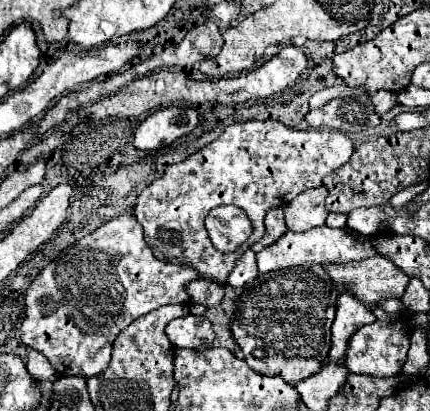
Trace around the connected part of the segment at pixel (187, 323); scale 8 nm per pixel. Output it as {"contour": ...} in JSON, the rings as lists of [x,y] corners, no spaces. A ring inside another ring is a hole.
{"contour":[[[185,316],[175,318],[167,324],[167,336],[173,346],[177,348],[205,348],[213,342],[215,334],[211,328],[211,322],[205,316]]]}

